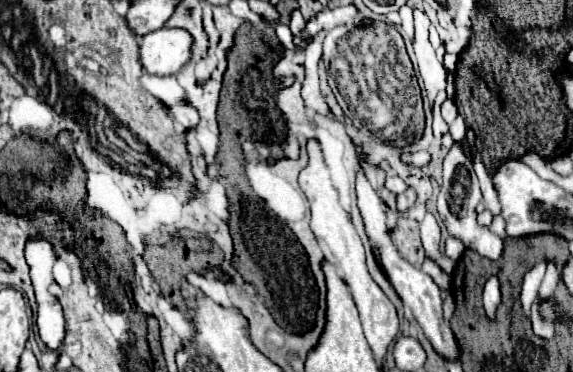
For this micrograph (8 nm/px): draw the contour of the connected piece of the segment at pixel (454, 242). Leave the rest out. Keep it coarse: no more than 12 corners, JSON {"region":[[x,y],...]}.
{"region":[[446,238],[446,256],[458,260],[466,246],[460,238]]}

